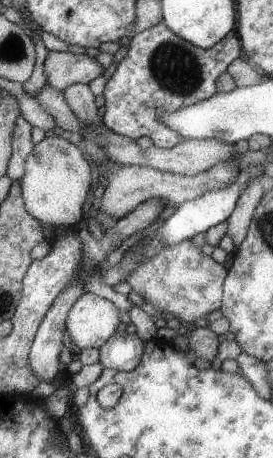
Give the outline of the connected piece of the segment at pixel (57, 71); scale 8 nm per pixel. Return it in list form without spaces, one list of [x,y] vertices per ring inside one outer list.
[[[48,51],[43,64],[47,83],[59,92],[69,89],[75,83],[89,85],[105,70],[85,53],[76,55],[70,51]]]

